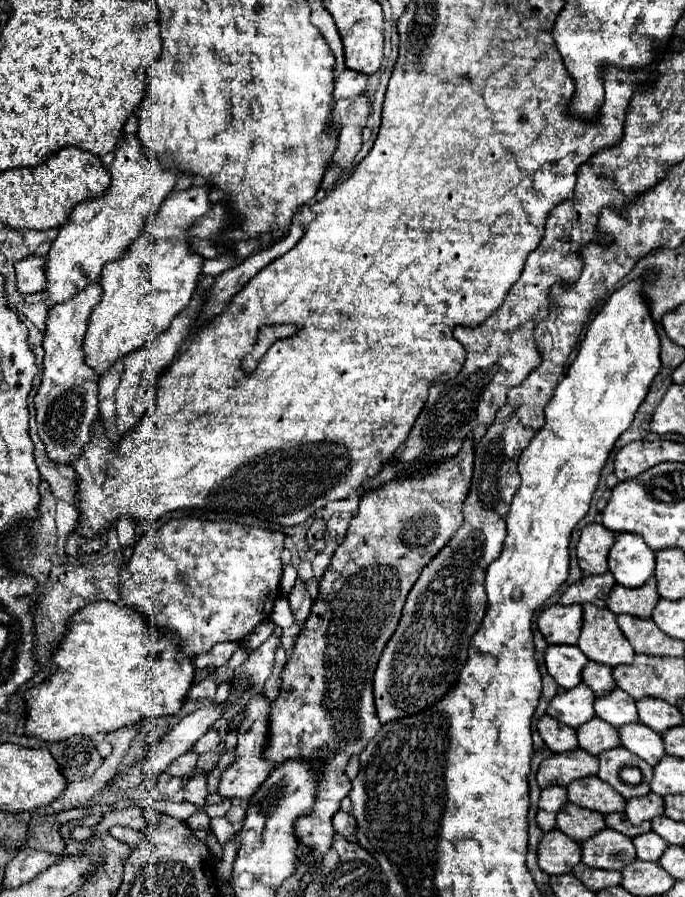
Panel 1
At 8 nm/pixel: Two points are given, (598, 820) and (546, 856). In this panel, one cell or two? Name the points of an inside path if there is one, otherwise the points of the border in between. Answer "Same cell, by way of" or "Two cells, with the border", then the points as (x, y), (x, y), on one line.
Two cells, with the border (556, 827), (559, 830), (561, 830), (563, 834), (566, 834), (567, 836), (569, 836), (571, 840), (575, 840), (575, 842), (578, 842), (580, 845)

